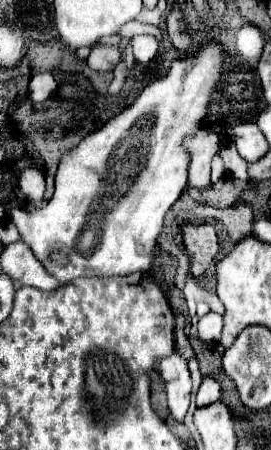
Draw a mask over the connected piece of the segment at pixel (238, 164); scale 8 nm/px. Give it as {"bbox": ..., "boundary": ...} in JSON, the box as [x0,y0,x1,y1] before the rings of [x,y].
{"bbox":[220,145,248,181],"boundary":[[[228,145],[224,149],[220,149],[220,155],[224,159],[224,167],[230,175],[234,175],[234,179],[240,181],[248,181],[248,161],[244,161],[240,157],[240,153],[236,151],[234,145]]]}

